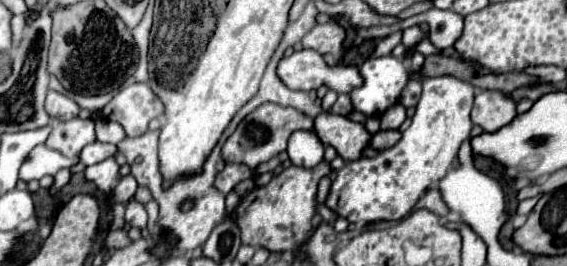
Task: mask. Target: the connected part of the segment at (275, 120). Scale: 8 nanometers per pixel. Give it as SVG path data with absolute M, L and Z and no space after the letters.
M265 102L259 108L255 108L245 120L235 128L235 132L227 138L227 142L221 148L221 158L231 164L231 162L241 162L249 168L255 168L263 162L269 162L283 150L287 150L287 140L295 130L309 130L313 132L313 120L311 116L305 116L303 112L297 112L295 108L285 108L279 104Z

